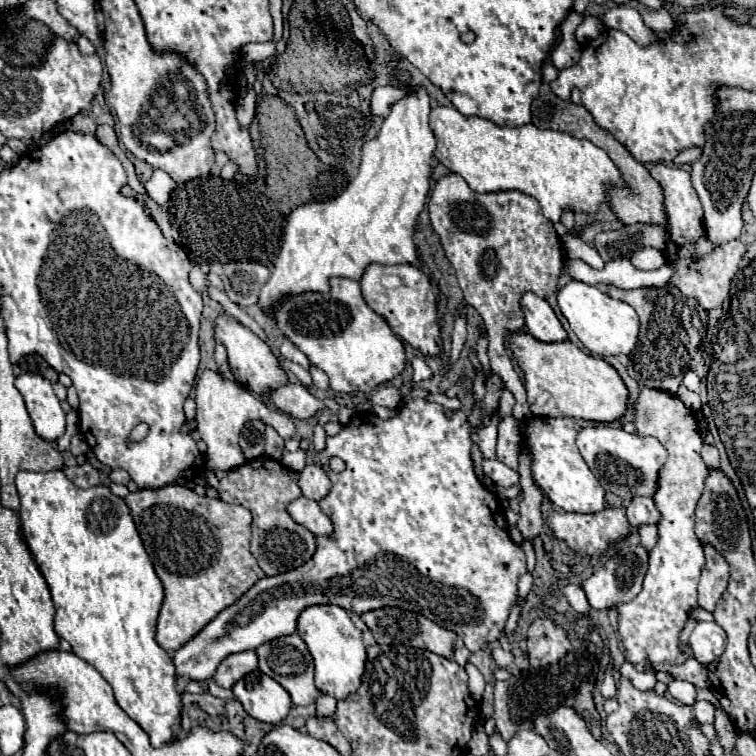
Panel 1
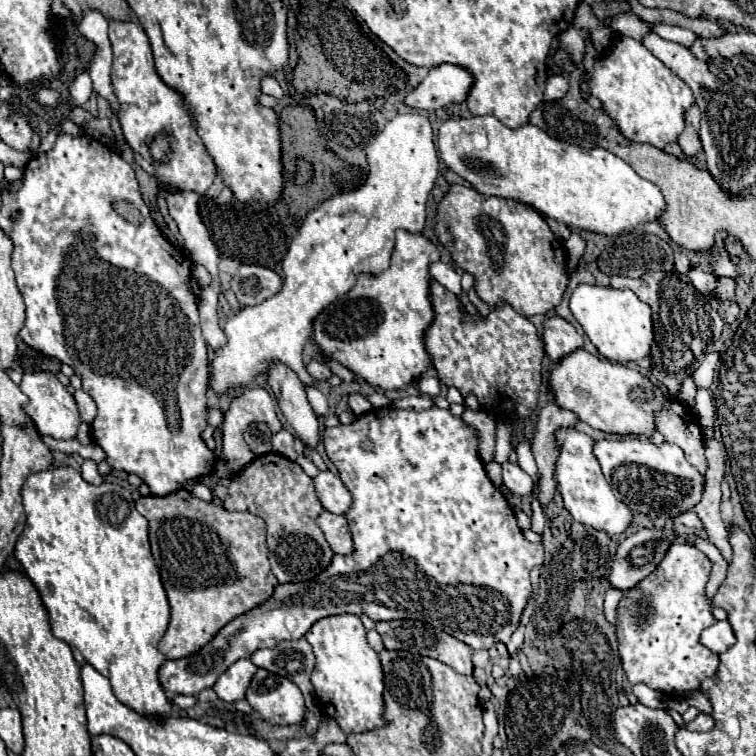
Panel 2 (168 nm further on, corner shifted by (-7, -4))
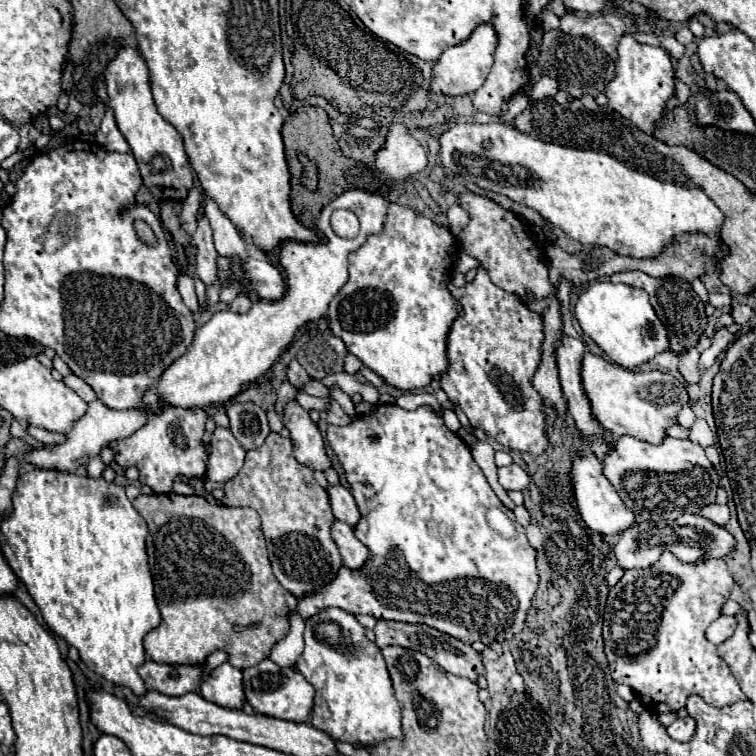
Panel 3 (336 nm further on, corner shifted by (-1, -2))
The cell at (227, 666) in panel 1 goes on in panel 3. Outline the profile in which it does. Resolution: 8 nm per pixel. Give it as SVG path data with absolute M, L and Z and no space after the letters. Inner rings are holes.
M223 662L221 666L217 666L209 678L203 680L199 694L209 700L215 702L223 708L241 708L245 702L245 694L243 694L243 674L239 668L231 666L229 662Z

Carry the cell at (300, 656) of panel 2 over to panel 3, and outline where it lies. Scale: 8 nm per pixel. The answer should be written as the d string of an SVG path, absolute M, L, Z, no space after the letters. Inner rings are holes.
M291 616L289 624L291 624L291 628L289 628L287 636L283 640L279 640L271 648L271 654L269 654L269 660L275 662L281 668L293 668L297 658L303 652L303 628L305 628L305 622L299 616Z

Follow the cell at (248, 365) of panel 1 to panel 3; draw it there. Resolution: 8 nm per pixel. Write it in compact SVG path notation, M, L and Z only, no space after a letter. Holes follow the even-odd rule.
M297 400L287 402L283 410L283 424L291 432L297 462L309 466L311 470L325 470L331 466L319 428L313 424L309 412Z

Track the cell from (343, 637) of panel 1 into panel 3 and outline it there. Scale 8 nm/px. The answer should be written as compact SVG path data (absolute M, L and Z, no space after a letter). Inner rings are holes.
M325 608L305 622L305 650L297 660L299 672L315 688L315 704L311 710L311 724L321 732L327 732L335 740L349 744L379 744L387 738L401 738L401 710L393 694L391 678L385 668L385 660L375 642L365 636L365 628L353 614L341 608Z

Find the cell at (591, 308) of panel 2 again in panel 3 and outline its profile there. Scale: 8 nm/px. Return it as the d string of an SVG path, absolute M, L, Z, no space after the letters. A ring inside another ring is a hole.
M591 282L575 300L573 314L579 320L583 332L611 358L611 362L623 368L637 368L655 354L667 350L667 330L659 322L647 292L613 282Z

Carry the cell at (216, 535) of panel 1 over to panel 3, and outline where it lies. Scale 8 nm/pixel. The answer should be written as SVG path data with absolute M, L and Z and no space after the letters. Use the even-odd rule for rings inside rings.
M141 494L133 500L133 506L149 526L147 554L155 582L155 598L161 610L161 624L143 638L147 658L161 664L201 664L211 652L225 650L229 652L229 662L241 670L267 658L273 644L289 632L287 618L297 606L297 600L271 572L259 514L253 508L229 508L207 502L203 496L179 494ZM235 624L259 626L237 634L233 630Z

